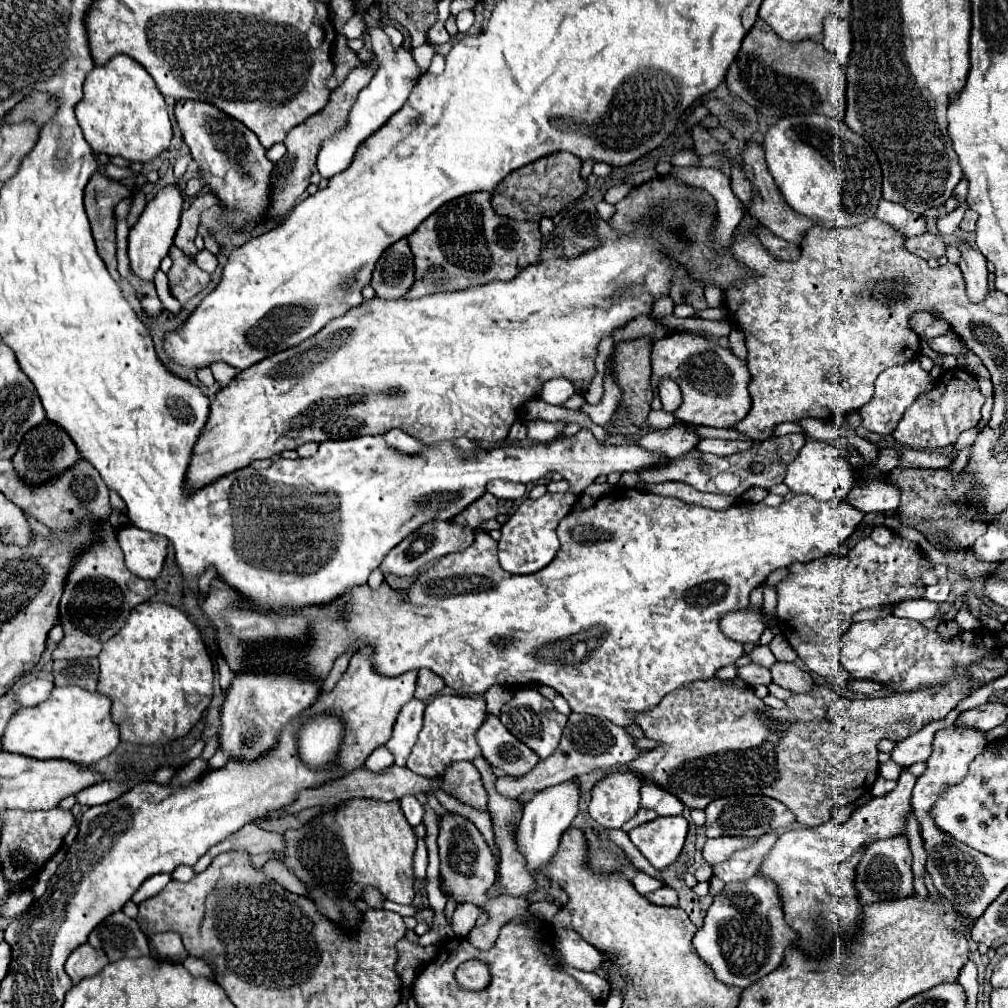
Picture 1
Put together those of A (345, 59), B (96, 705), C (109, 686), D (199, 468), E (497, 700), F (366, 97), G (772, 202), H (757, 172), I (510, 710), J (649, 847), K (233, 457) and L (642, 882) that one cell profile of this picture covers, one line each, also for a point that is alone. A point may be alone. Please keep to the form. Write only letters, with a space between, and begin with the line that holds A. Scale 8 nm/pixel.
A
B
C
D K
E
F
G H
I
J
L

